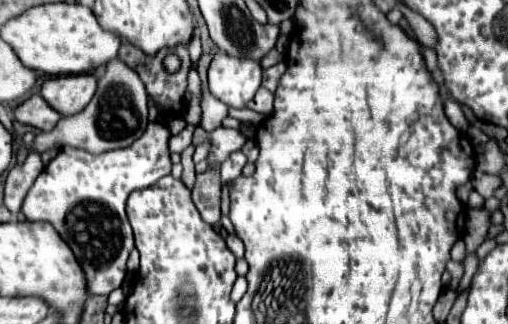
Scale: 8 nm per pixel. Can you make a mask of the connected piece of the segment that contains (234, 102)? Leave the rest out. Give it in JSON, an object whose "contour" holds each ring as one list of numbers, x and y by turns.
{"contour":[[216,53,208,69,210,93,228,107,244,109,262,83,262,67,252,59]]}

